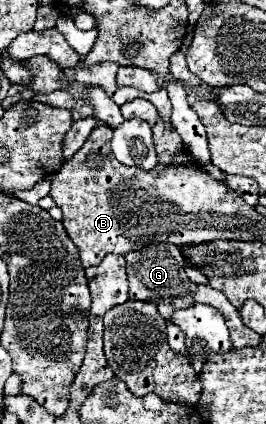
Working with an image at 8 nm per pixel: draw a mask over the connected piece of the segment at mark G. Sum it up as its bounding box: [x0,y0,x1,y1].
[126,243,202,373]

